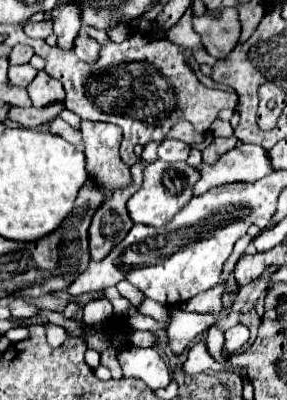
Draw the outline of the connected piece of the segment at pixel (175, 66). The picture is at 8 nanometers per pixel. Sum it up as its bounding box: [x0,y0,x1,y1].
[29,32,237,164]

